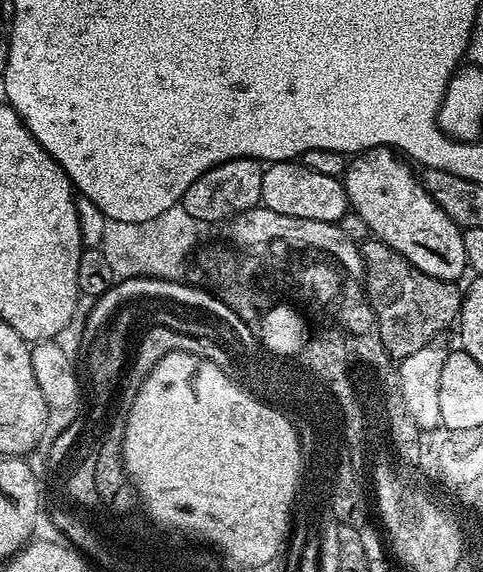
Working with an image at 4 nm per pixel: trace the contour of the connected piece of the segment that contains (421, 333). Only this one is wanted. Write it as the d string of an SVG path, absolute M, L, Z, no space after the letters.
M376 239L360 242L361 257L365 261L365 278L369 281L369 302L377 313L382 339L387 351L402 358L427 347L438 340L437 336L458 320L463 289L460 284L435 279L419 271L399 251L387 247Z

